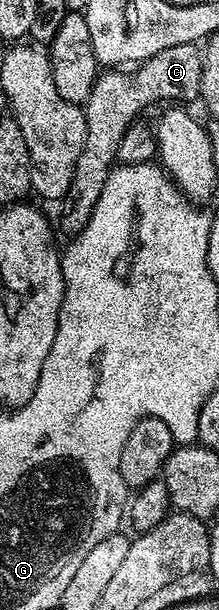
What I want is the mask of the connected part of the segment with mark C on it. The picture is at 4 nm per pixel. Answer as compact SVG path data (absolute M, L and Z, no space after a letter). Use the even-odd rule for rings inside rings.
M196 43L170 45L170 49L162 49L162 53L144 60L135 69L108 69L97 78L88 102L83 104L86 141L74 169L70 189L58 203L60 227L68 237L79 235L82 228L88 225L94 205L98 205L98 197L102 195L102 189L108 180L108 173L117 162L116 154L122 137L126 129L141 118L140 111L146 110L151 103L162 102L163 99L172 99L168 101L175 101L180 105L188 105L184 103L197 102L200 99L203 60L201 48Z

